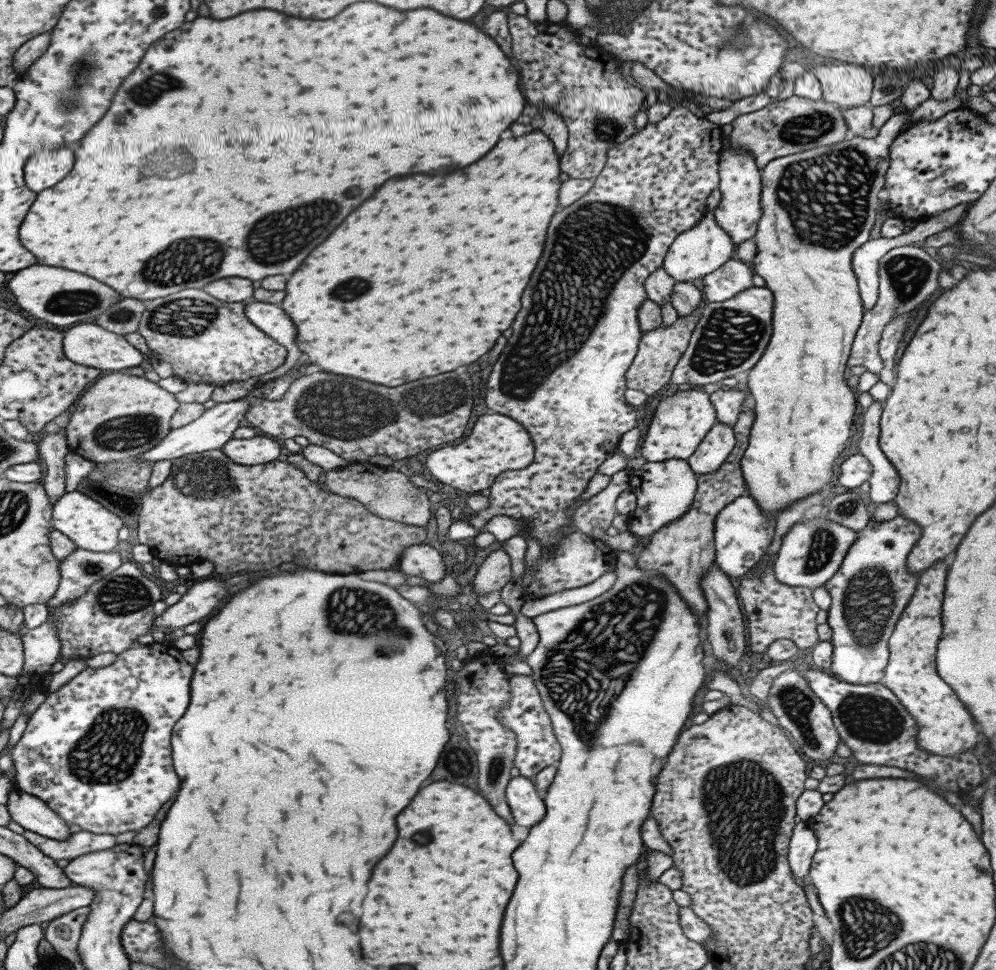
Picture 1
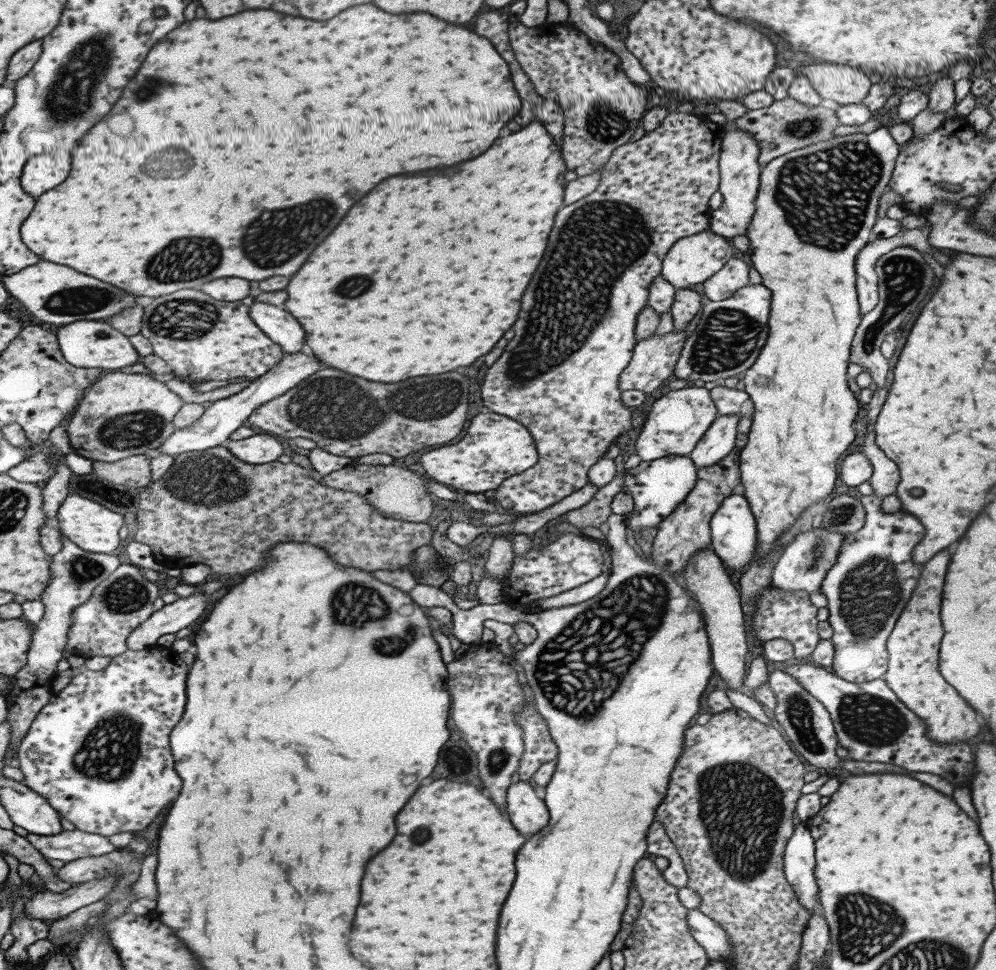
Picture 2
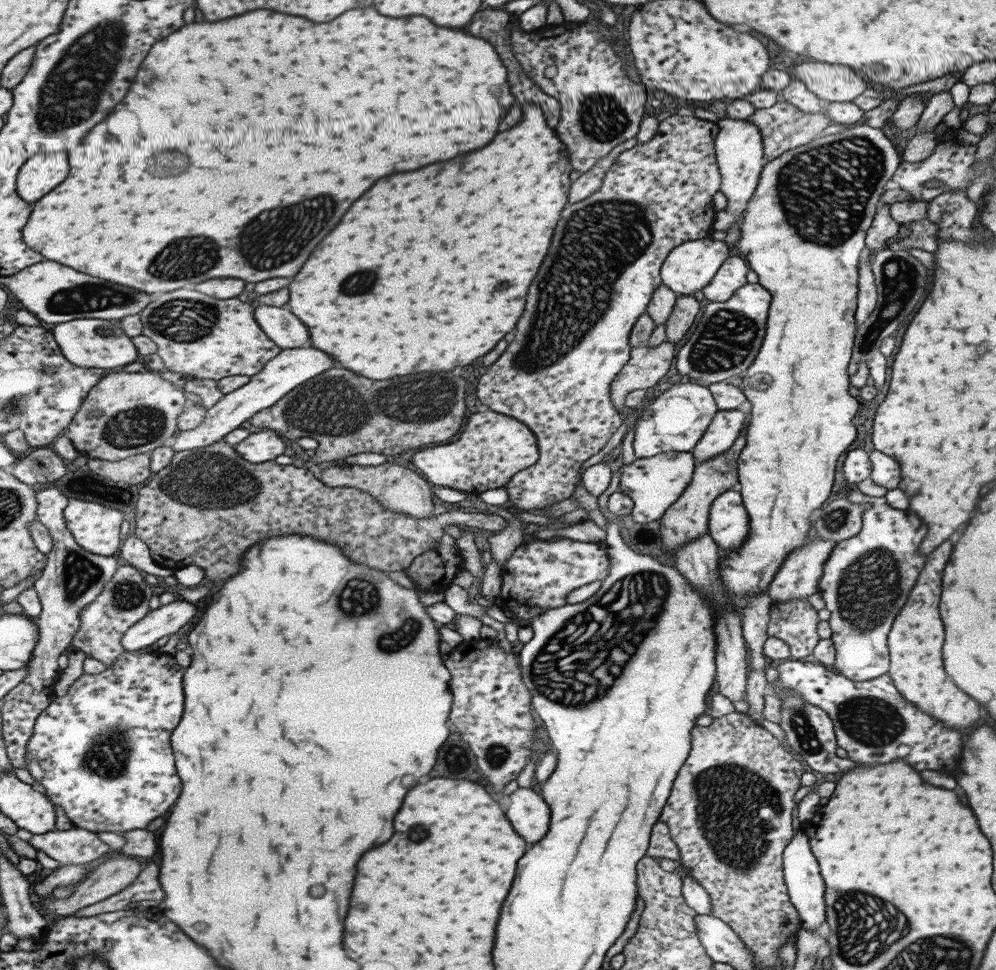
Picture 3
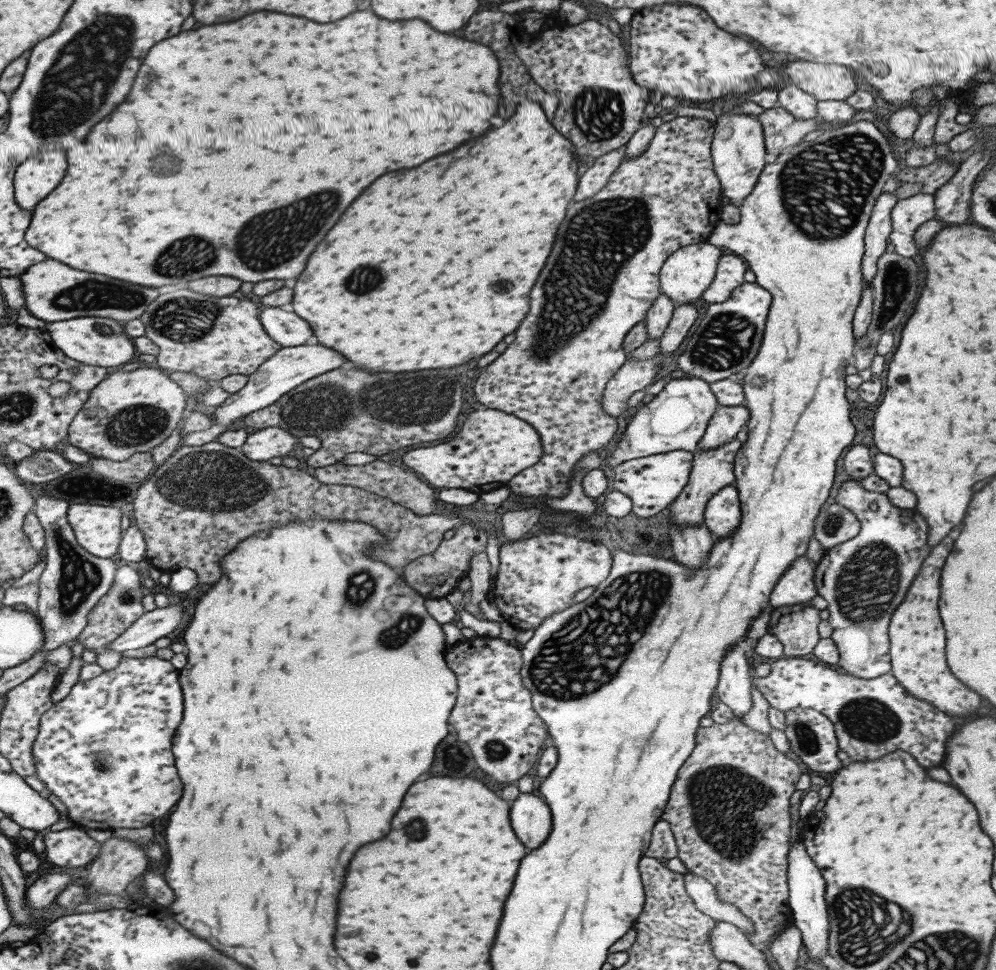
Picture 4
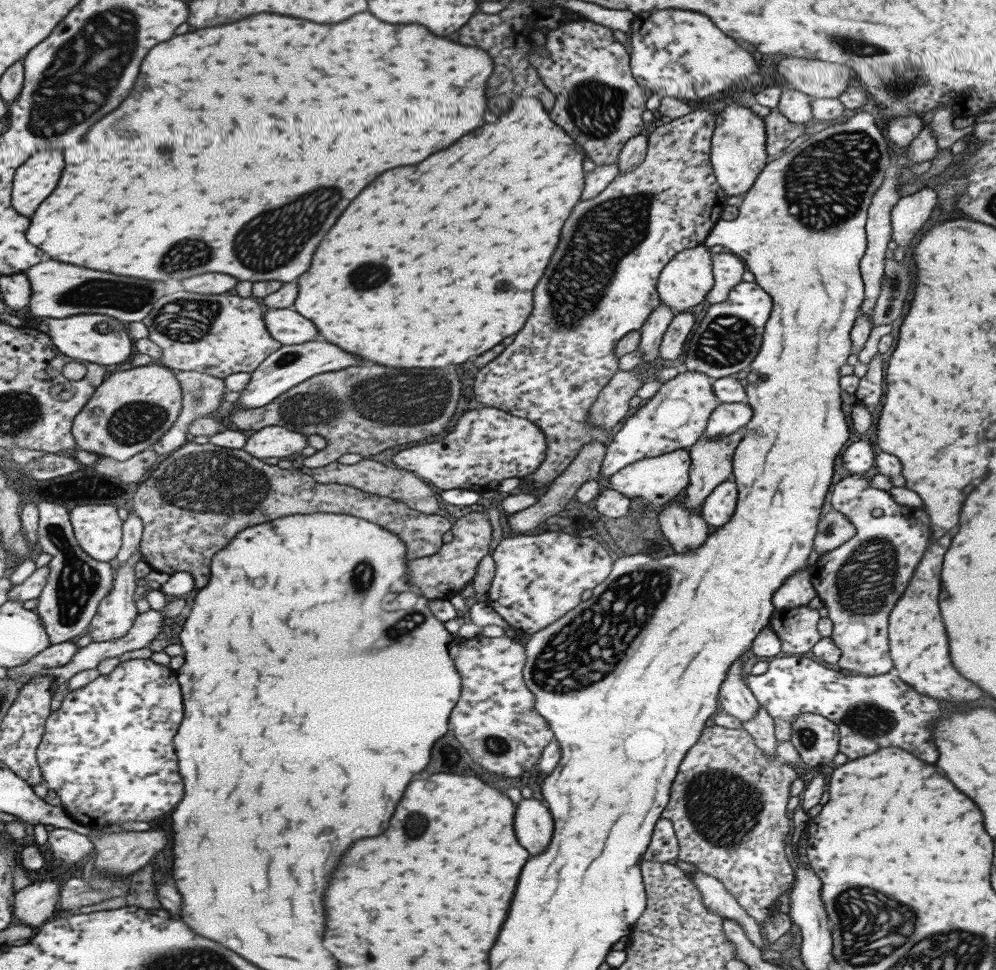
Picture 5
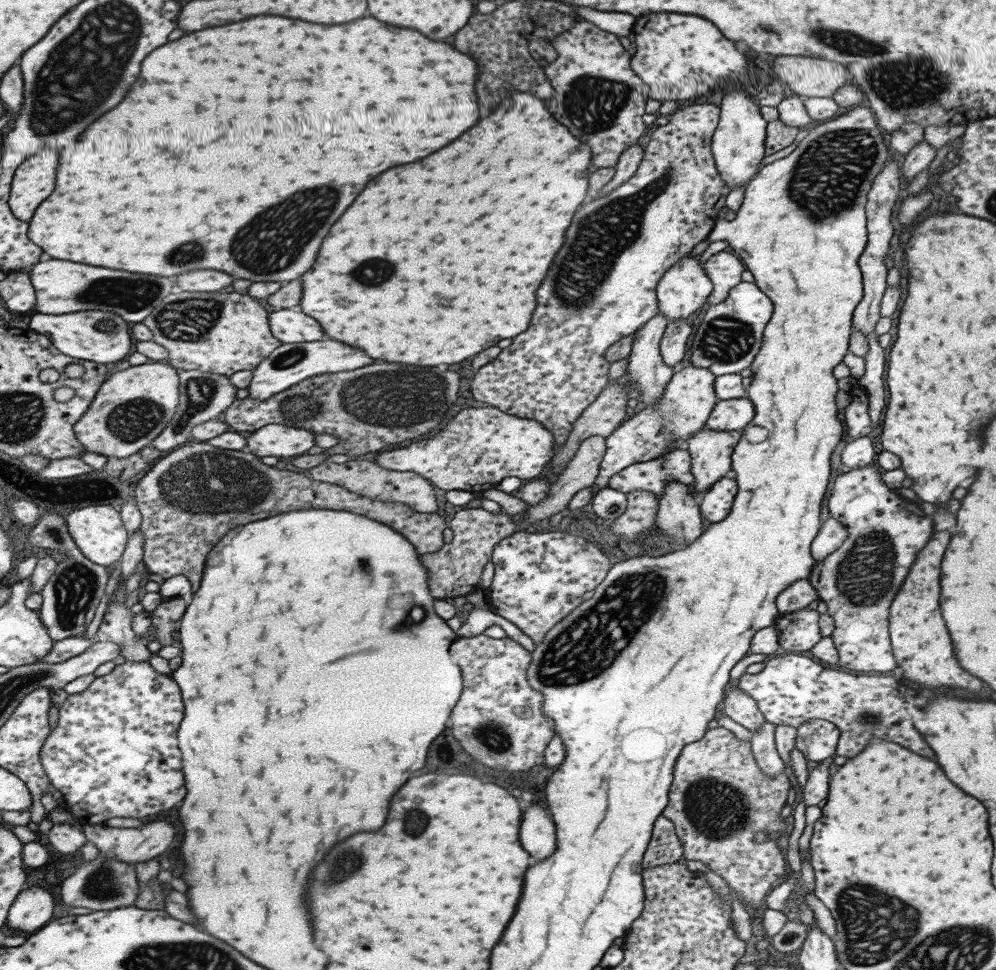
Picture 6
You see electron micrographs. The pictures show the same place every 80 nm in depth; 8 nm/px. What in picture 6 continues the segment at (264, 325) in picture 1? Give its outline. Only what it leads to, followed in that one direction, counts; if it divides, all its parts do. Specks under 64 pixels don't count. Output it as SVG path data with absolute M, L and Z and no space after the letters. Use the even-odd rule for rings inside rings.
M293 310L271 312L269 328L271 328L271 334L283 344L311 342L311 340L323 338L323 332L313 318Z

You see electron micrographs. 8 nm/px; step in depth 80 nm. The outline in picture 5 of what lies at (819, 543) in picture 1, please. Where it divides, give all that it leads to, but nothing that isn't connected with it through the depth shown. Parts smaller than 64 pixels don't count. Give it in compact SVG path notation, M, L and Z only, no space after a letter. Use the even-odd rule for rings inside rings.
M802 568L787 578L770 599L775 609L785 609L806 606L815 596L807 568Z

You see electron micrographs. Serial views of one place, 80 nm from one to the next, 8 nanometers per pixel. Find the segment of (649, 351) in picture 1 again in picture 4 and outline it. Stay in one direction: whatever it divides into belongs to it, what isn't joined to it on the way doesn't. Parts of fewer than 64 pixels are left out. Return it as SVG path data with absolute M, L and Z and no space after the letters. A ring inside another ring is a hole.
M659 350L651 358L626 360L603 389L600 402L602 411L609 416L621 416L626 410L629 396L653 383L655 368L661 364L664 355L667 354Z

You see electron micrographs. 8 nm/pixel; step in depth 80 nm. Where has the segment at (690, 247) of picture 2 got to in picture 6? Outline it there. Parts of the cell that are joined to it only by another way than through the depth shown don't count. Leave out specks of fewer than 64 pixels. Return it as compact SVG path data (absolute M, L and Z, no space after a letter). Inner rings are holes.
M688 253L680 258L659 279L655 287L658 312L668 322L683 320L699 310L712 289L698 263L699 254Z

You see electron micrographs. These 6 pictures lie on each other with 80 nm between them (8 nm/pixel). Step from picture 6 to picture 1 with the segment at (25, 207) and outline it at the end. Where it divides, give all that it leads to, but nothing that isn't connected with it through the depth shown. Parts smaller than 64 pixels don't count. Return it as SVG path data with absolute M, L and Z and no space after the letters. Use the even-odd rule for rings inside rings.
M57 148L51 152L39 152L27 158L23 165L25 186L31 192L41 192L57 184L73 164L73 152L69 148Z

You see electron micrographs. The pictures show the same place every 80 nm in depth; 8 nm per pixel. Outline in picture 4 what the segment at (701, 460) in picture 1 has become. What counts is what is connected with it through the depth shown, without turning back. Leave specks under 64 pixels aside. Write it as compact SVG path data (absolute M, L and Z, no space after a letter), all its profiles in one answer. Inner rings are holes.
M718 406L711 415L697 450L711 450L735 438L749 418L748 410L741 406Z

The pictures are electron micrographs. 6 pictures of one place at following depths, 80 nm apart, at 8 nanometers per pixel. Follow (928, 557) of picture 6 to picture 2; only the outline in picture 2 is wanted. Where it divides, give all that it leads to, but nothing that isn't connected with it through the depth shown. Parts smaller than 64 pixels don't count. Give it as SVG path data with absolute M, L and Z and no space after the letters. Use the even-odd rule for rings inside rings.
M945 547L922 564L918 582L887 637L887 668L882 678L896 697L919 720L923 720L927 736L932 741L957 744L975 736L979 732L979 722L975 710L971 710L971 706L967 706L967 702L963 702L963 698L947 686L937 668L937 650L943 634L939 622L939 600L947 562L949 554Z

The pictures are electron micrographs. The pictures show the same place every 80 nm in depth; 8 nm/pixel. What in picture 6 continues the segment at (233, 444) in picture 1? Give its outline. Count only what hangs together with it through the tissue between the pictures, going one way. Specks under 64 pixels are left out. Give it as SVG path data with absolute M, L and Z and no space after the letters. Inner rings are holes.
M268 424L246 435L246 452L257 458L274 456L278 460L304 456L315 444L312 432L289 425Z

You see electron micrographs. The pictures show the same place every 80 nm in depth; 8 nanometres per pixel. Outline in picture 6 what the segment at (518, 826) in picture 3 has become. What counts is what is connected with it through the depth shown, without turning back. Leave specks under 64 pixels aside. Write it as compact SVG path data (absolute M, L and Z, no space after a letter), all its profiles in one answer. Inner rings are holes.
M535 804L529 806L523 810L519 826L519 842L535 862L549 858L555 852L554 821L545 815L545 811Z

